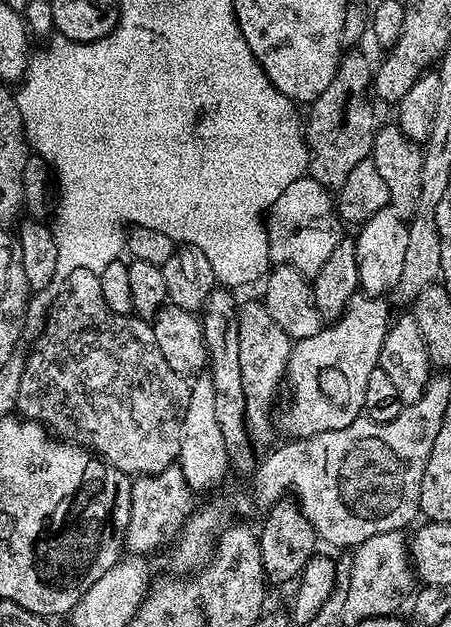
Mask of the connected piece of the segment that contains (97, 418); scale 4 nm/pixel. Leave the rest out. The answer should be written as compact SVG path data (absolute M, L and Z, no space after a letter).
M87 267L76 269L61 280L59 287L62 288L57 288L44 329L26 355L17 410L27 419L38 420L55 436L93 451L128 477L169 472L170 463L172 467L178 457L184 409L188 409L187 376L176 373L164 361L160 345L156 345L156 333L147 320L133 313L121 315L108 309L97 271L89 271Z

